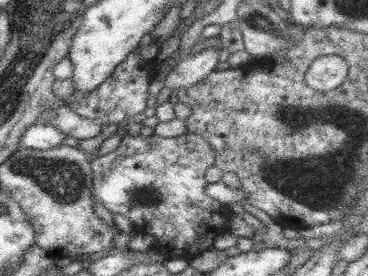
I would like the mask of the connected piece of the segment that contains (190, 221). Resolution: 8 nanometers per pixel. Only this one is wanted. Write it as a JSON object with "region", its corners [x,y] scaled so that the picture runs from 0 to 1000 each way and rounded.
{"region":[[[497,482],[448,500],[421,486],[405,493],[334,486],[329,514],[307,551],[264,569],[245,587],[253,638],[250,732],[274,739],[296,772],[323,775],[361,808],[364,841],[402,848],[424,870],[416,906],[451,931],[492,931],[514,942],[576,895],[590,855],[617,848],[614,801],[630,779],[620,746],[592,736],[557,703],[563,659],[557,620],[582,598],[584,551],[541,489]]]}

